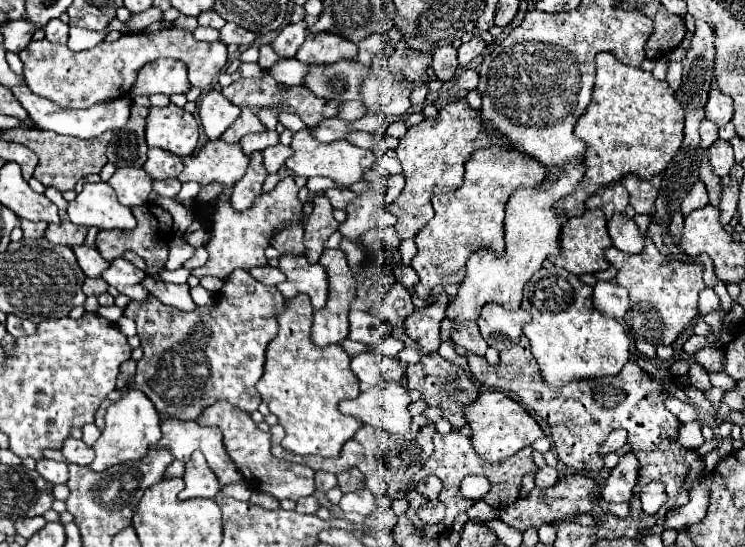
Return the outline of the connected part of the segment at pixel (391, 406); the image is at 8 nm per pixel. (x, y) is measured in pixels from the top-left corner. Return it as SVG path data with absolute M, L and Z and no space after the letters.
M381 383L363 391L359 397L341 401L339 411L359 417L363 423L389 433L407 433L411 415L407 411L411 399L401 383Z

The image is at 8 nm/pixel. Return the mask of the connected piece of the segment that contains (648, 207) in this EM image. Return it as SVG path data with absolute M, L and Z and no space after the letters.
M625 175L621 179L623 187L629 191L629 203L637 213L647 213L653 215L655 209L655 199L657 199L657 185L661 177L653 177L649 181L639 179L637 175Z

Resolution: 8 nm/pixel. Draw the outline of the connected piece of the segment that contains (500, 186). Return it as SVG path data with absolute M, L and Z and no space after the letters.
M493 147L473 153L465 165L467 177L463 185L449 193L439 193L431 197L435 217L417 233L417 255L411 261L411 267L419 275L415 293L425 299L435 285L461 283L465 279L465 263L477 249L490 248L497 255L503 255L505 249L503 221L505 203L517 187L537 185L545 179L545 165L517 149Z

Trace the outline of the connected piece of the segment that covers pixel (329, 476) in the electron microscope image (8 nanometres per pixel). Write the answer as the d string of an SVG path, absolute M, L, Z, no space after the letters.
M315 471L315 487L317 491L327 491L331 487L337 485L337 475L333 473L327 473L327 471Z

